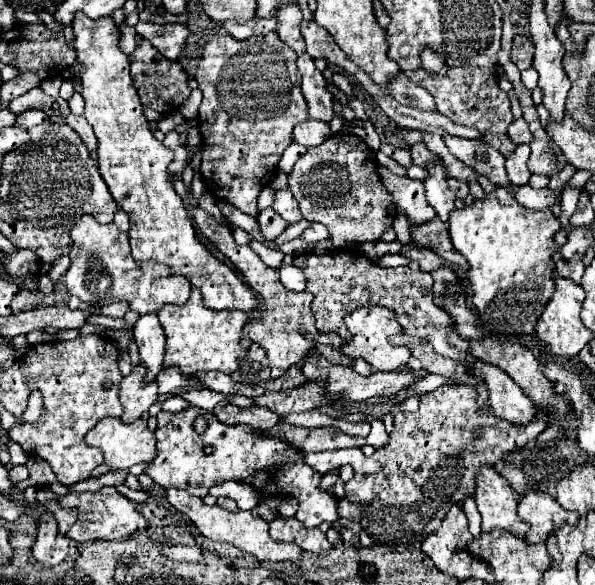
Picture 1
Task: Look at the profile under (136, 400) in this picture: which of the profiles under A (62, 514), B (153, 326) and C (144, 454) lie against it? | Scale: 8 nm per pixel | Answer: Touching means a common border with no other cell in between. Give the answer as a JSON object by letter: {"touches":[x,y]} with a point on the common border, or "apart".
{"A":"apart","B":{"touches":[146,373]},"C":{"touches":[128,423]}}

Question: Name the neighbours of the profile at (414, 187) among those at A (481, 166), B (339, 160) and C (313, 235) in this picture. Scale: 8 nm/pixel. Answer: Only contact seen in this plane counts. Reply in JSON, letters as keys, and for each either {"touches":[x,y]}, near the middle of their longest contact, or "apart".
{"A":"apart","B":{"touches":[386,189]},"C":"apart"}

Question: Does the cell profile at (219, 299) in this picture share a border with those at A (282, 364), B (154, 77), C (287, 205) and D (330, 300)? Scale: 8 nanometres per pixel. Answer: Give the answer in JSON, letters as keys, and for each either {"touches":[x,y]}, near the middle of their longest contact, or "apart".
{"A":{"touches":[250,290]},"B":{"touches":[133,83]},"C":"apart","D":"apart"}

